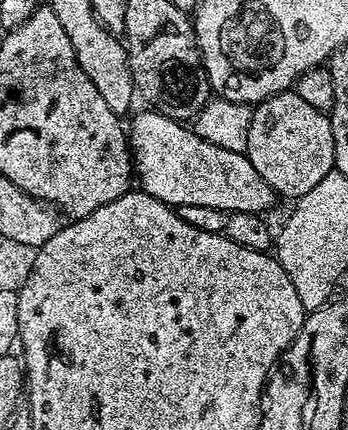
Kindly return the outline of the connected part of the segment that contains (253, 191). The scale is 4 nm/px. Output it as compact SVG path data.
M144 110L128 123L127 135L131 158L140 189L170 207L179 205L210 206L226 212L263 214L277 195L259 178L245 153L224 150L199 136L178 120L152 110Z

